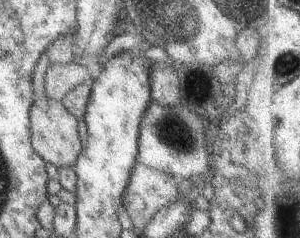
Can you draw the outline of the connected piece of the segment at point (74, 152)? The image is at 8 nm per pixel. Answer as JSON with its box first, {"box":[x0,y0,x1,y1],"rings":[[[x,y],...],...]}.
{"box":[28,96,81,168],"rings":[[[40,96],[33,99],[28,111],[29,141],[32,150],[45,162],[56,168],[73,166],[81,149],[78,139],[78,121],[70,114],[61,101]]]}

